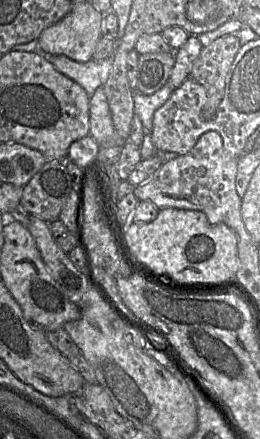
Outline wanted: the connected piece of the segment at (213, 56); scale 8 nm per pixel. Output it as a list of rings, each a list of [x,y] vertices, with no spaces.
[[[233,34],[215,39],[202,48],[195,61],[189,78],[202,85],[207,92],[207,102],[202,108],[207,121],[216,117],[225,91],[226,75],[242,47]]]

